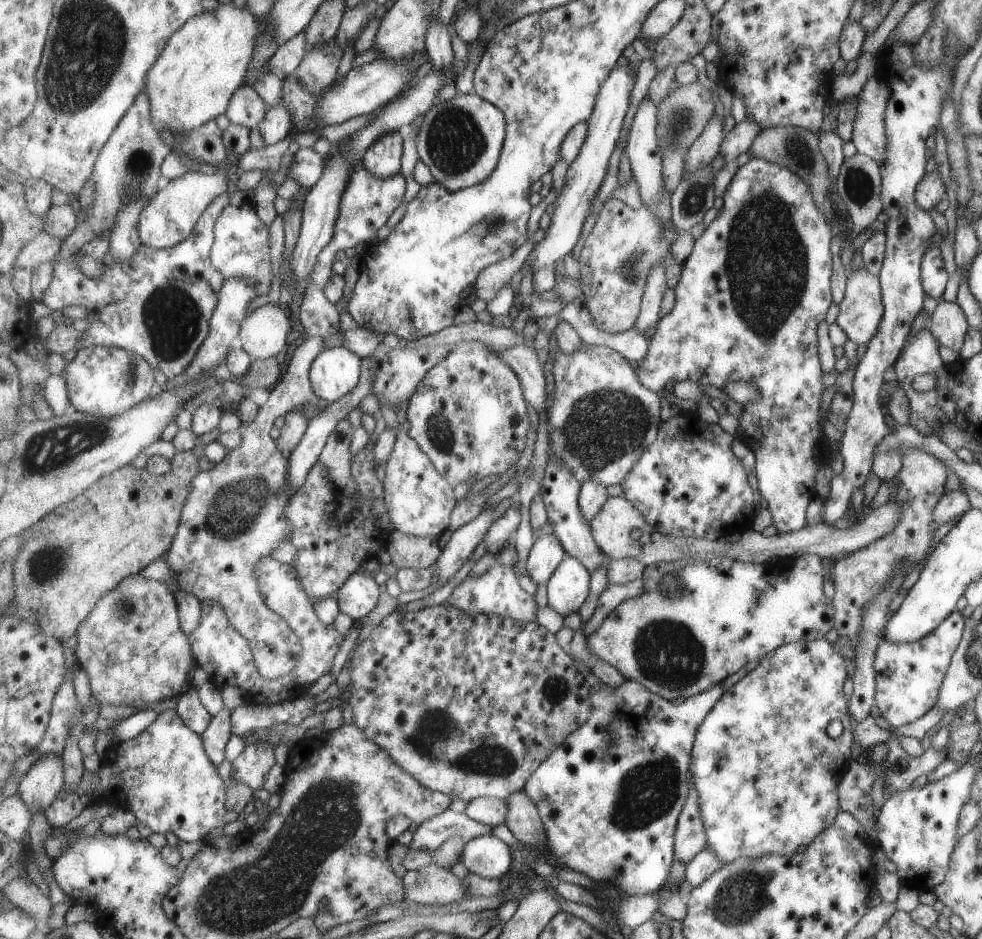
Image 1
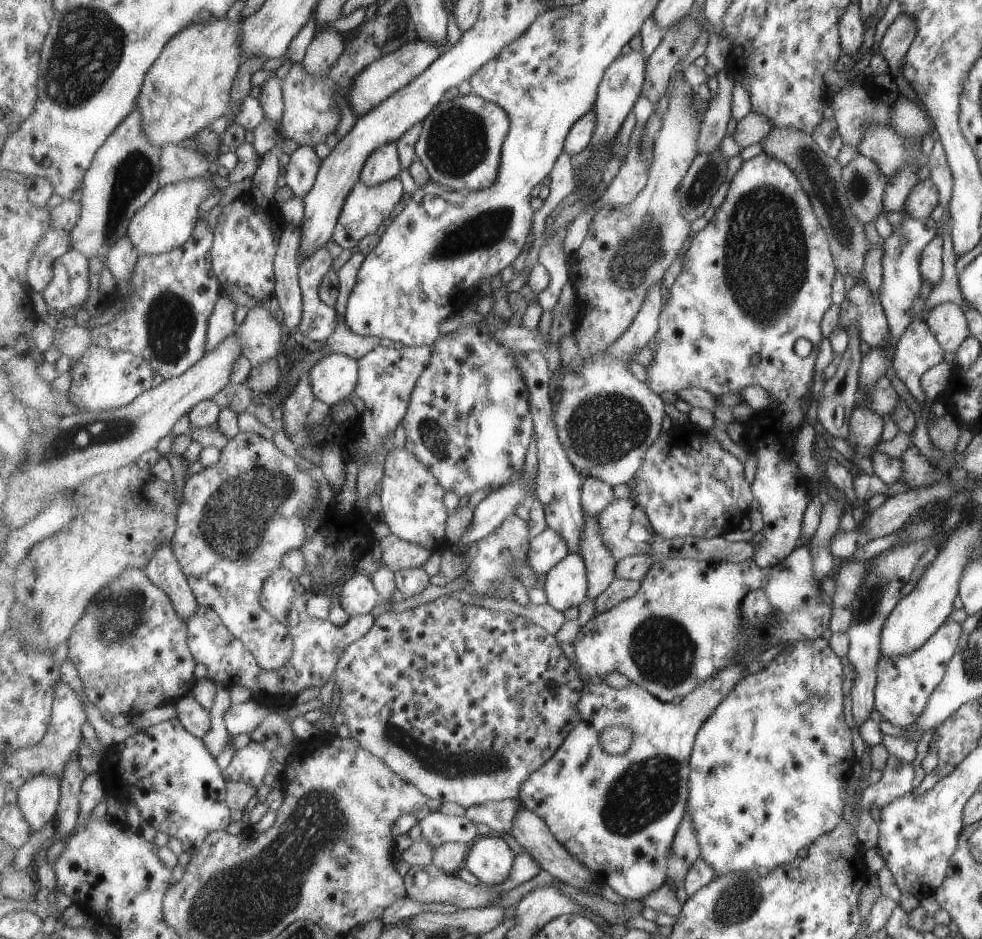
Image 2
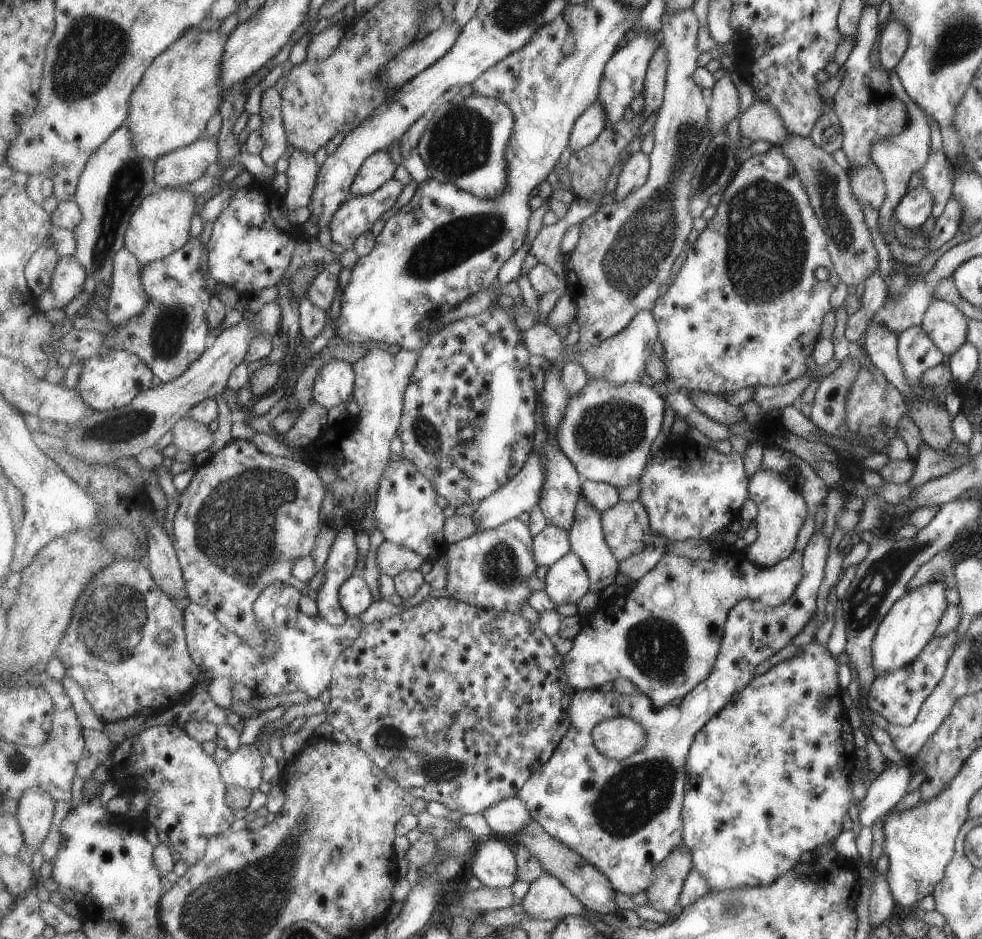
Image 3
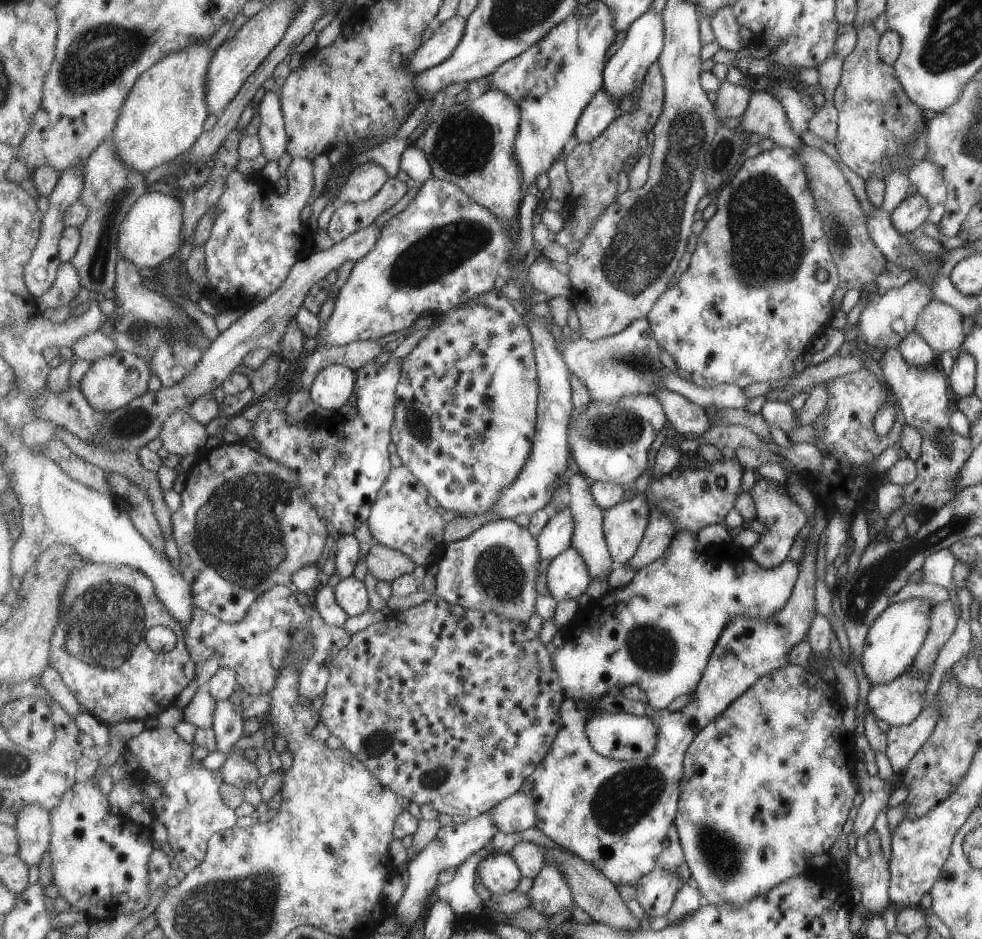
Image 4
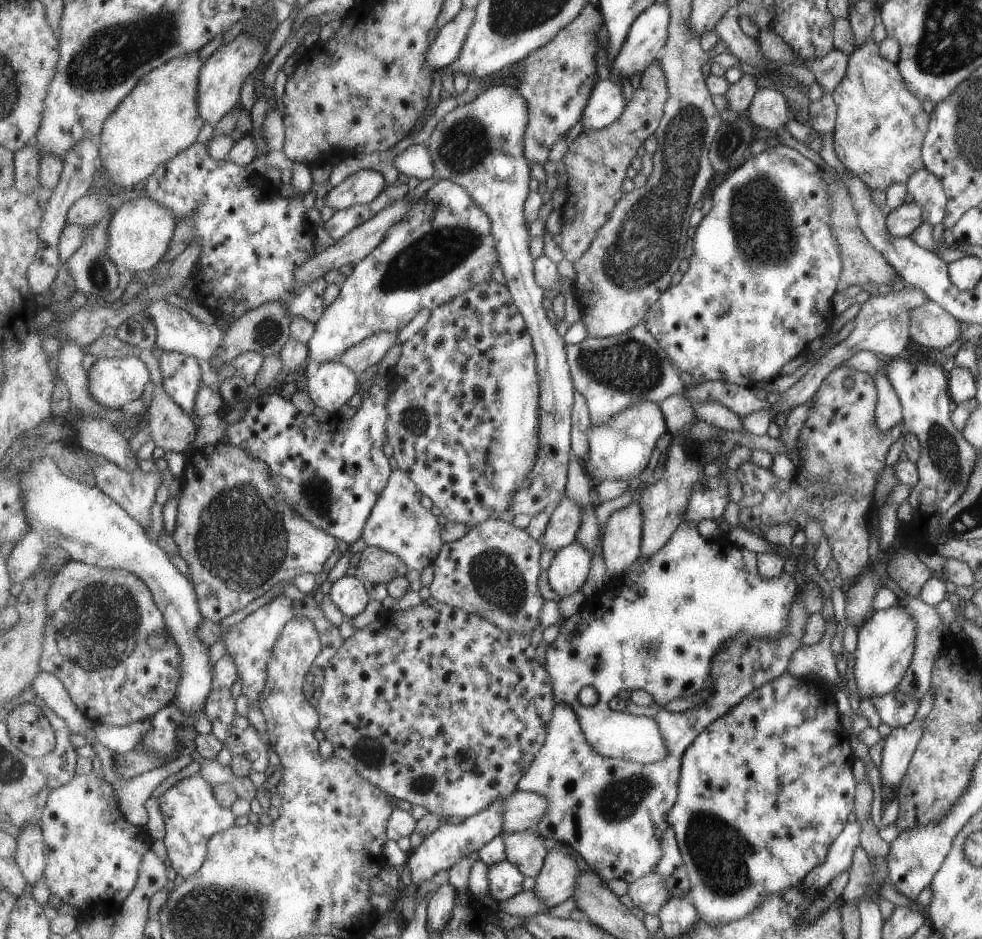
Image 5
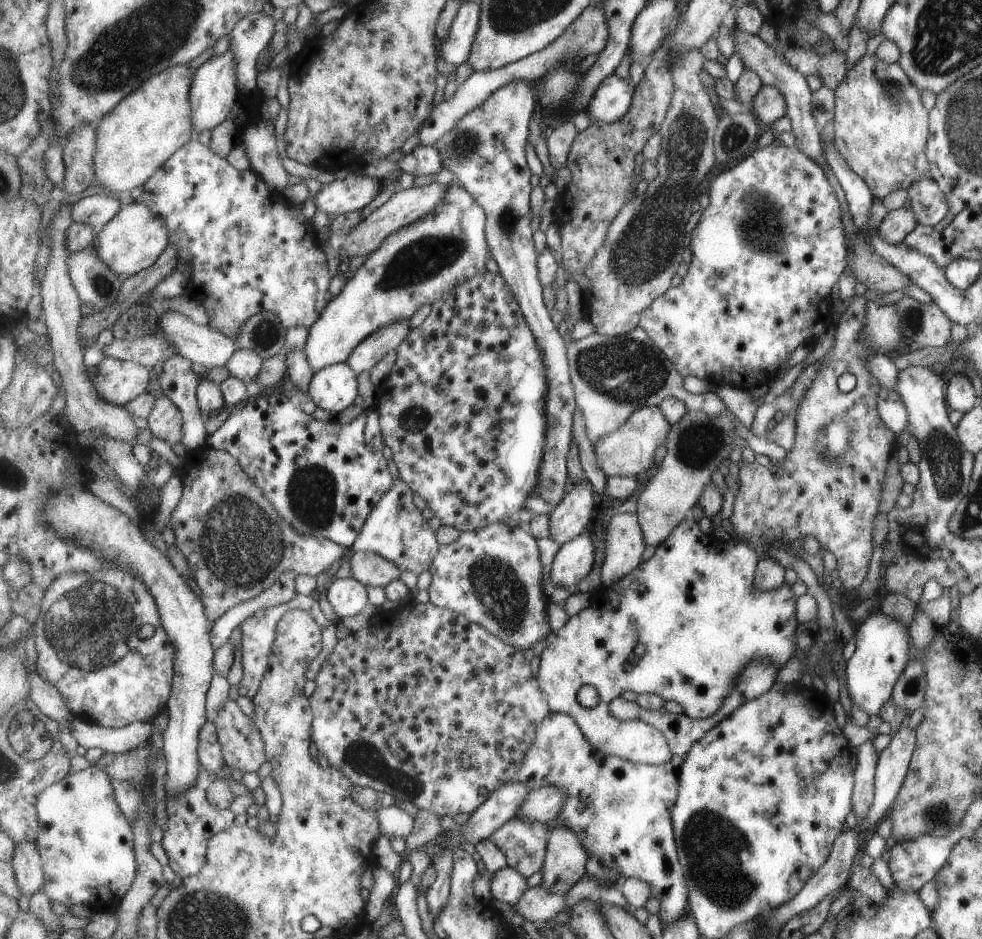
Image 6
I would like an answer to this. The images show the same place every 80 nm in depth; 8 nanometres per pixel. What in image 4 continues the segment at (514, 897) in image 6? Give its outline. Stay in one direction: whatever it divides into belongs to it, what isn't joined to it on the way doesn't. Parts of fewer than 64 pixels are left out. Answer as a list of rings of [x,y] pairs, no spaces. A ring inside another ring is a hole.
[[[511,852],[491,853],[478,866],[478,874],[484,886],[496,895],[502,895],[519,886],[523,873]]]

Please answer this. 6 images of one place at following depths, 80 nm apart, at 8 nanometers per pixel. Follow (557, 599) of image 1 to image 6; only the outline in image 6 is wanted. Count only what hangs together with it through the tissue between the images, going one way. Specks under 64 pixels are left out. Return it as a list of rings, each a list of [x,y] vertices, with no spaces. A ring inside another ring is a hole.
[[[588,532],[560,546],[551,569],[551,580],[557,587],[573,589],[593,570],[595,546]]]

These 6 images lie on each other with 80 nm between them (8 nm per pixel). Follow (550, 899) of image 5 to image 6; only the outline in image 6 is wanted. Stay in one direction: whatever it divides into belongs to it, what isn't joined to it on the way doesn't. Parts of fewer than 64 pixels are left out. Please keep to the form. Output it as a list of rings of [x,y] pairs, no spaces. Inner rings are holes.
[[[557,827],[549,837],[540,885],[550,893],[565,895],[585,876],[590,854],[570,827]]]

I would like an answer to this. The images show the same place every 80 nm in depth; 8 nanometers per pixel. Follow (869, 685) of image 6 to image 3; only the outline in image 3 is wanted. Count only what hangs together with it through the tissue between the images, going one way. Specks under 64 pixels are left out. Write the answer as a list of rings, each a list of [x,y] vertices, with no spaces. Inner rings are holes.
[[[937,579],[906,591],[891,605],[880,620],[871,641],[871,658],[875,674],[908,665],[922,652],[927,641],[935,634],[936,627],[948,606],[945,600],[947,589],[950,589],[948,584]]]

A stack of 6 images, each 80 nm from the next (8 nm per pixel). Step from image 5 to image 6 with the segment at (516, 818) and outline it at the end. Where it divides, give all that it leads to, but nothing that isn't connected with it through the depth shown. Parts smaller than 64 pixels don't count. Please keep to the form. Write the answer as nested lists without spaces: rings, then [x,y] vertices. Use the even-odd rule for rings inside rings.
[[[557,787],[531,789],[523,804],[518,808],[516,818],[531,822],[549,822],[560,815],[565,799],[566,793]]]

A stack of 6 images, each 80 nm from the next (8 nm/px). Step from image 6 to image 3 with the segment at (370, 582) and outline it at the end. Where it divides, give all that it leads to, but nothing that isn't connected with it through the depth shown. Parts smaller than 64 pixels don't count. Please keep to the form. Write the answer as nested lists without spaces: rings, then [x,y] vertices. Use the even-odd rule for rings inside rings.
[[[383,541],[377,549],[376,562],[380,574],[394,577],[403,571],[414,571],[423,566],[426,560],[410,548],[391,541]]]

